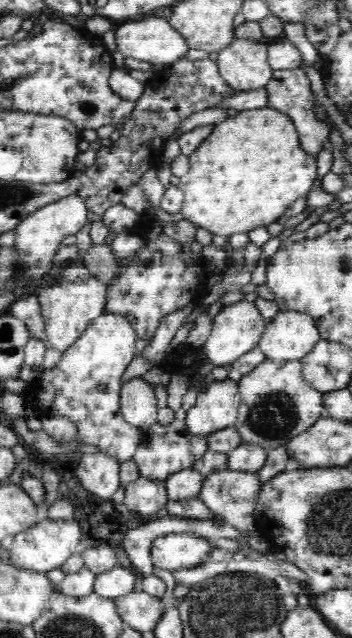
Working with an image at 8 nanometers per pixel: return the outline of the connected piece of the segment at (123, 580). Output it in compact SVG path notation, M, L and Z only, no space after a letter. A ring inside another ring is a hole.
M120 566L106 570L96 576L93 592L107 599L117 599L118 596L129 595L138 589L136 574Z

